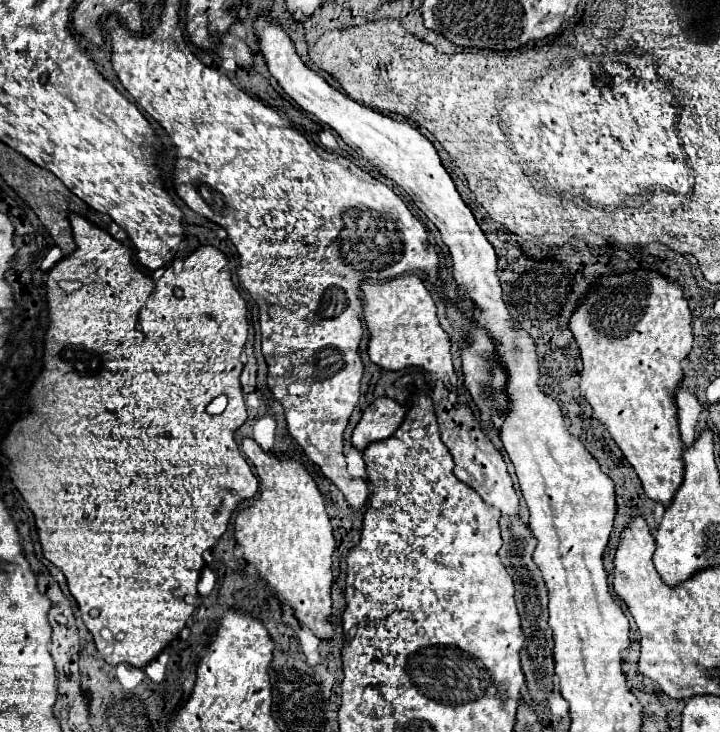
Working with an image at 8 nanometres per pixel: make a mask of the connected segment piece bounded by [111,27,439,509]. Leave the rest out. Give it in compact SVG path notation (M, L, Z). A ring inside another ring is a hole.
M123 27L111 31L111 45L113 45L113 69L119 77L119 81L123 83L123 87L133 95L135 103L141 105L171 137L171 141L175 143L177 149L177 161L175 161L175 191L177 195L187 203L189 209L193 209L195 213L199 213L201 217L205 217L207 221L213 221L217 225L221 225L231 243L235 245L237 253L239 253L239 281L243 283L243 287L249 291L249 295L255 299L255 303L259 305L259 327L261 327L261 353L267 361L267 375L271 379L267 379L267 385L271 389L271 393L275 395L275 399L283 405L285 409L285 419L287 419L287 431L289 435L297 441L297 445L301 445L303 453L315 463L319 465L321 473L331 479L345 495L345 499L351 503L353 509L363 509L363 505L369 499L369 489L367 489L367 481L361 477L351 477L347 473L347 463L345 463L345 455L343 455L343 431L349 423L349 417L353 413L353 409L357 407L359 401L359 387L361 387L361 375L363 375L363 363L361 357L357 353L361 335L363 335L363 309L359 305L359 287L363 281L387 281L393 277L399 277L405 271L427 271L429 277L433 279L433 285L437 285L437 263L439 257L433 249L433 245L429 245L427 239L427 229L423 227L423 223L409 211L409 207L383 183L379 183L377 179L373 179L369 173L361 171L357 165L353 165L349 159L341 157L339 153L333 151L325 151L319 145L311 145L297 129L291 127L291 123L287 119L283 119L273 107L267 107L263 101L247 95L245 91L241 91L237 85L233 85L221 71L215 71L211 67L205 67L183 43L181 43L181 33L175 31L173 37L165 39L165 41L155 41L153 35L149 37L139 37Z

